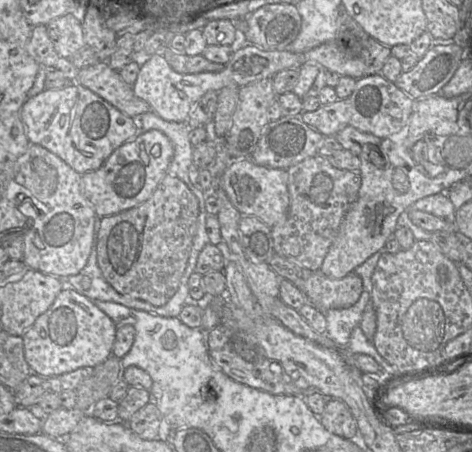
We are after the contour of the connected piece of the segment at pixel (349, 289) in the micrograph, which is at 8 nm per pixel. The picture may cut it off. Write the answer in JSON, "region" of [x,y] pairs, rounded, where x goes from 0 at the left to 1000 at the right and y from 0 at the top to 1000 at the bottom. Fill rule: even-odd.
{"region":[[[676,597],[644,624],[640,648],[653,670],[689,692],[699,684],[727,684],[750,675],[767,644],[767,617],[750,602],[722,617],[703,617]]]}

